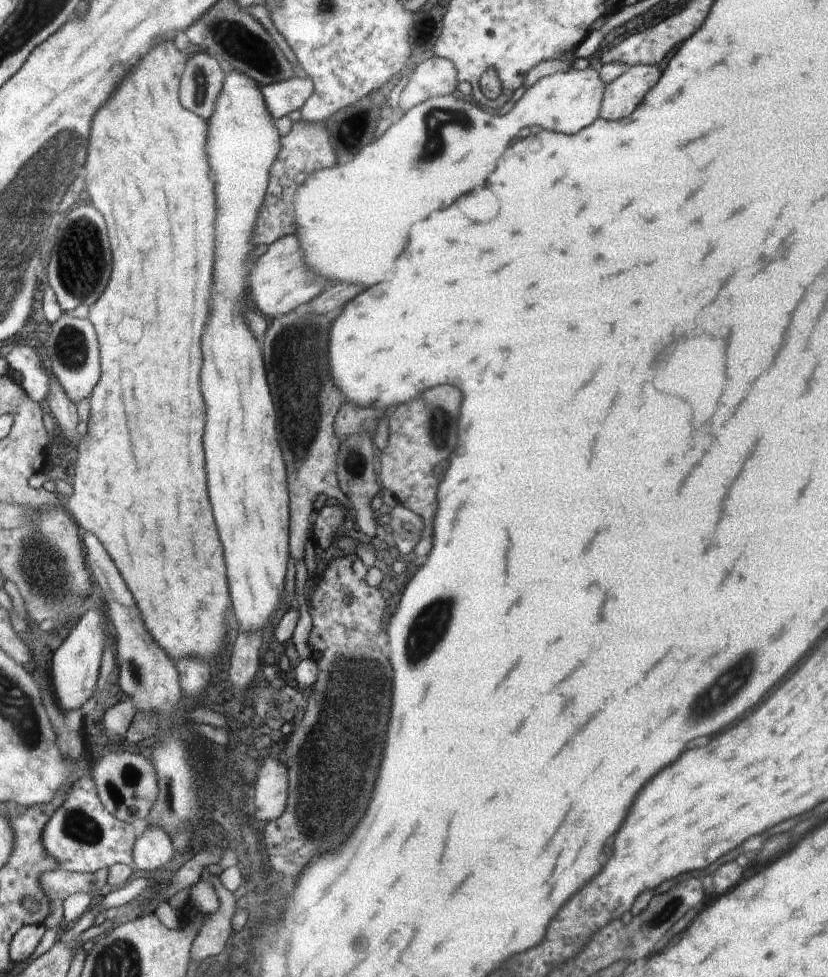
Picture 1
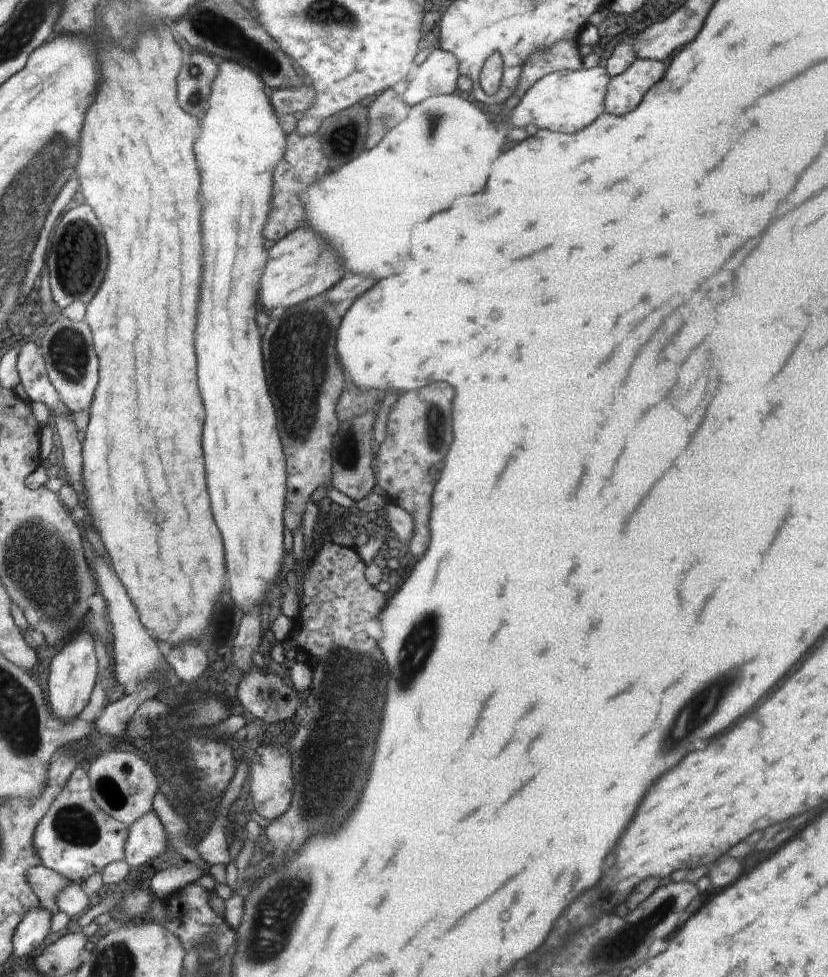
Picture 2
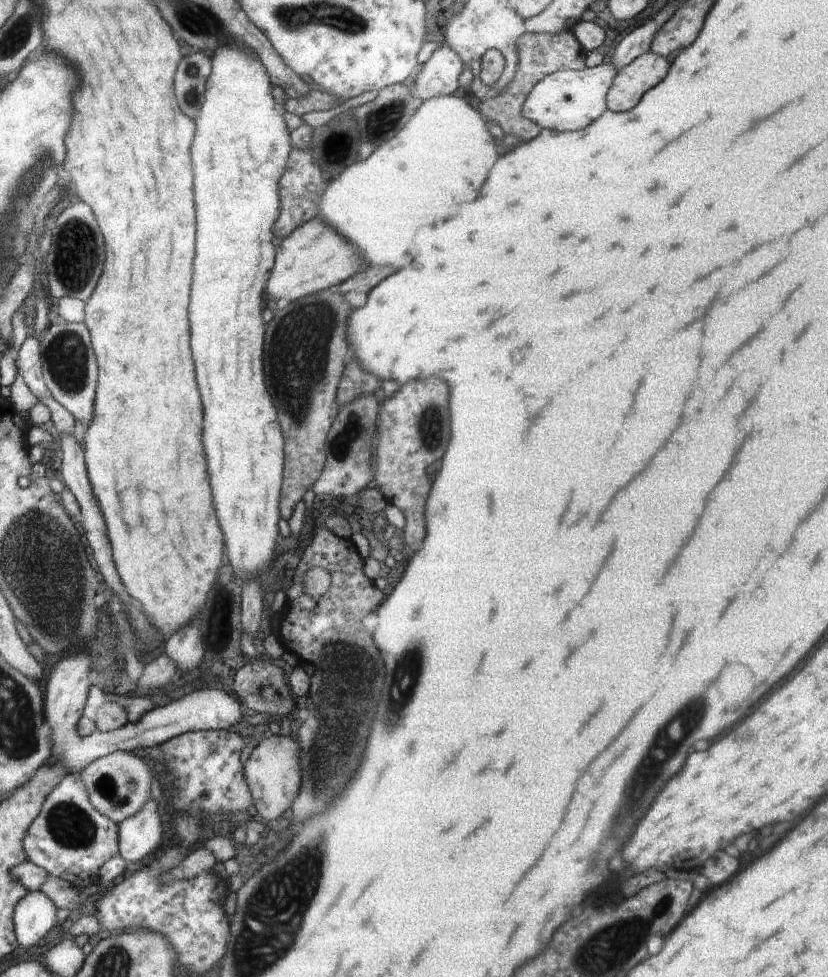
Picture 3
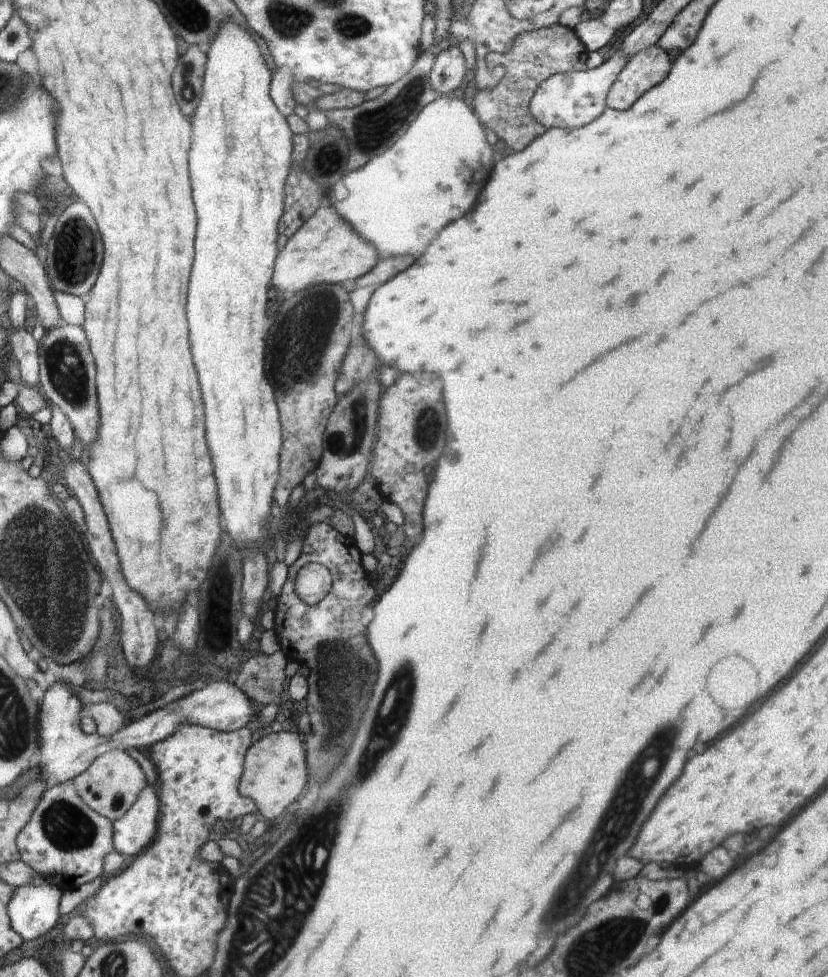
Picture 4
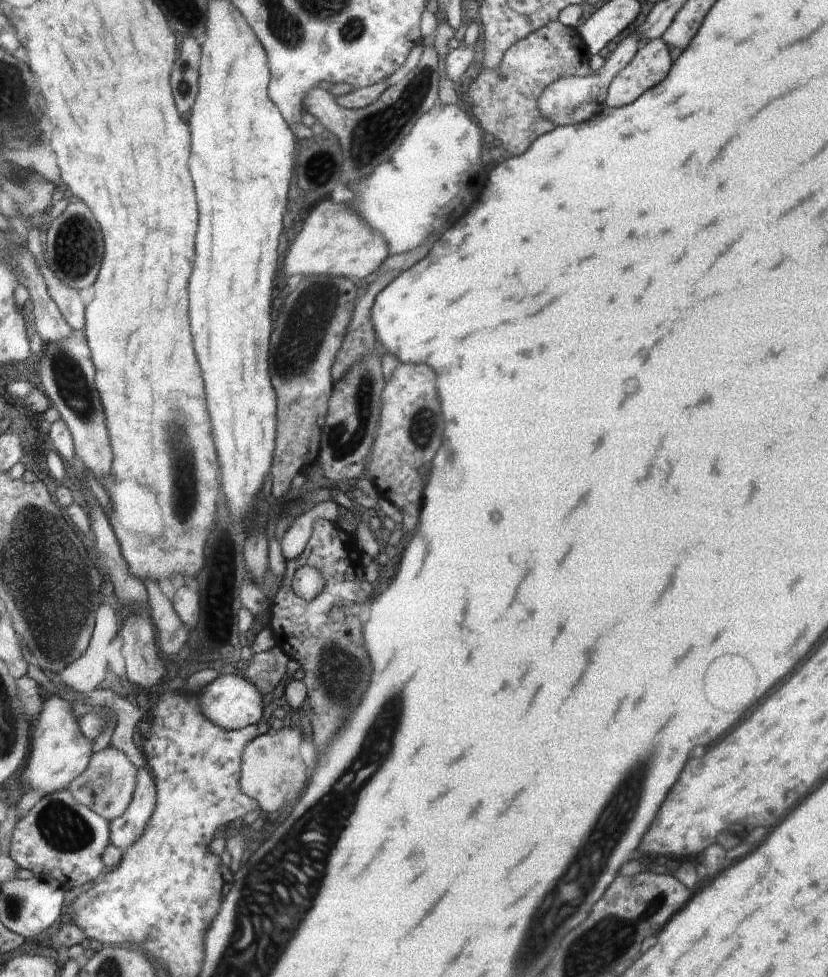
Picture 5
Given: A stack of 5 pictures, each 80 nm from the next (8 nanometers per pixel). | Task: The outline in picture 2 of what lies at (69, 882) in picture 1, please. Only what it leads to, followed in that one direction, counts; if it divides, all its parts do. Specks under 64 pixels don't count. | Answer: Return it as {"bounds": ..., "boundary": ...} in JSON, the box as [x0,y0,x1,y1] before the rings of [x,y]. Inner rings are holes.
{"bounds":[27,864,68,915],"boundary":[[[37,864],[36,866],[31,866],[27,872],[27,881],[31,885],[31,888],[35,891],[35,895],[39,897],[39,904],[46,910],[51,912],[51,915],[58,912],[55,903],[56,893],[68,882],[67,878],[64,878],[61,874],[56,871],[46,868],[42,864]]]}

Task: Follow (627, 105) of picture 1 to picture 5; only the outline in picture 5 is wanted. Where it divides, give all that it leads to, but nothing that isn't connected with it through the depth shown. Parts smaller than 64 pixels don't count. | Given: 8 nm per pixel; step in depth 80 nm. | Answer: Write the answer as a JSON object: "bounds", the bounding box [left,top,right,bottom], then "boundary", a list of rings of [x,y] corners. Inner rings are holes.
{"bounds":[605,37,672,108],"boundary":[[[662,37],[642,44],[634,58],[609,84],[605,106],[620,108],[634,102],[643,92],[660,84],[672,68],[670,46]]]}

